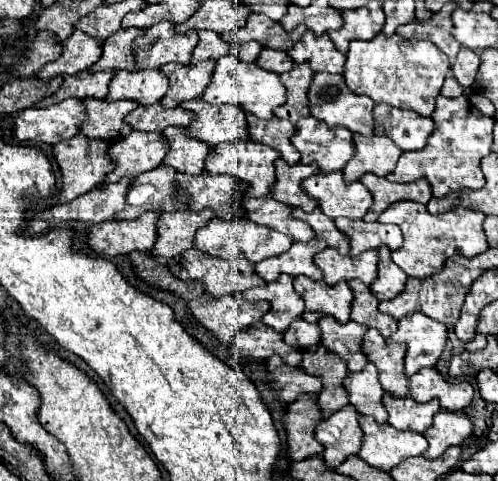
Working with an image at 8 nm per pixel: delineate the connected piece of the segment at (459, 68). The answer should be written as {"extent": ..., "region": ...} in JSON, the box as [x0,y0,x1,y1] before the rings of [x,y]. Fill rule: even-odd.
{"extent":[451,49,479,87],"region":[[[461,49],[453,67],[451,67],[451,73],[459,81],[461,87],[469,87],[475,81],[477,69],[479,69],[479,55],[469,49]]]}

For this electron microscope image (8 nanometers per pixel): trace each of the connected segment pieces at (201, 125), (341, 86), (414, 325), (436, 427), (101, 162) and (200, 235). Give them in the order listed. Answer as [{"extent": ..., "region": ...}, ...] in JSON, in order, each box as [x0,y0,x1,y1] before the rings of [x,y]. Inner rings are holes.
[{"extent":[181,99,245,147],"region":[[[193,99],[181,103],[183,109],[193,111],[197,117],[189,125],[187,133],[189,137],[207,143],[209,147],[215,147],[219,143],[229,141],[245,141],[245,113],[235,105],[209,105],[205,101]]]},{"extent":[309,73,373,135],"region":[[[315,73],[313,83],[309,87],[309,113],[327,123],[329,127],[345,127],[351,133],[359,135],[373,135],[373,101],[363,95],[353,95],[349,87],[345,85],[343,75],[333,75],[333,73]]]},{"extent":[387,313,447,377],"region":[[[411,313],[397,323],[397,331],[387,341],[407,345],[405,375],[411,377],[425,367],[435,367],[447,341],[447,327],[423,313]]]},{"extent":[423,411,471,459],"region":[[[439,411],[433,417],[433,425],[423,433],[429,447],[423,453],[423,457],[427,459],[435,459],[441,453],[445,453],[447,447],[453,445],[461,445],[465,437],[471,435],[471,421],[469,417],[465,417],[465,413],[443,413]]]},{"extent":[53,135,113,203],"region":[[[75,135],[69,141],[61,141],[61,143],[53,145],[53,155],[55,155],[59,171],[63,175],[63,185],[61,185],[61,191],[57,195],[59,203],[67,203],[67,201],[77,199],[79,195],[95,189],[105,179],[105,175],[113,167],[113,165],[109,165],[107,147],[109,145],[105,141],[89,141],[81,135]]]},{"extent":[195,219,293,263],"region":[[[211,219],[205,227],[201,227],[195,235],[195,249],[215,257],[215,259],[229,259],[233,251],[237,249],[243,257],[247,257],[251,263],[283,255],[289,251],[293,241],[285,237],[283,233],[273,233],[273,229],[261,229],[261,225],[253,225],[251,221],[221,221],[221,219]]]}]

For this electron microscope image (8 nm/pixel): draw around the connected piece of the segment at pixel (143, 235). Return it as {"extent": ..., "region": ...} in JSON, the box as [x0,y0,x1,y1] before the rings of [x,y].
{"extent":[87,213,159,257],"region":[[[143,213],[137,221],[105,221],[91,225],[87,245],[103,257],[127,255],[131,251],[151,251],[155,245],[155,225],[159,213]]]}

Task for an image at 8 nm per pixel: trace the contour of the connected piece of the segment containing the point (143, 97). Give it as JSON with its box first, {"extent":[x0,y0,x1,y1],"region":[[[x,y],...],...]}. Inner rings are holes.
{"extent":[105,69,165,105],"region":[[[159,69],[145,71],[117,71],[109,83],[105,101],[135,101],[139,105],[153,105],[165,95],[165,77]]]}

